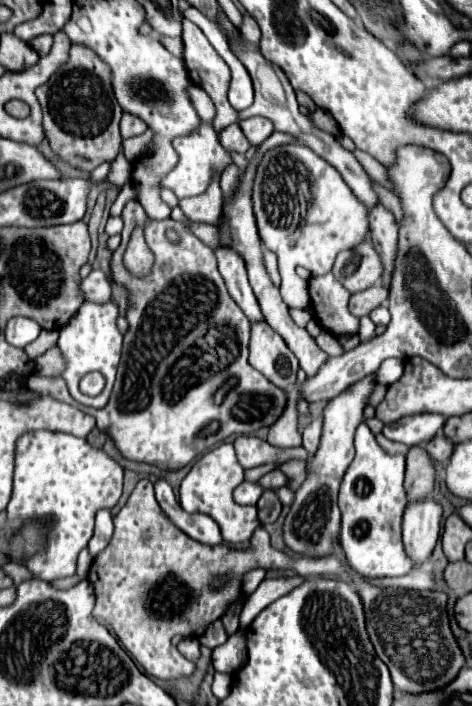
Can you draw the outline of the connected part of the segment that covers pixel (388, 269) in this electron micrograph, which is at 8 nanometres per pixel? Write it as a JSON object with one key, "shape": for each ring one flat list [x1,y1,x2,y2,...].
{"shape":[[378,206,370,210,370,236,372,246,380,254,384,264,382,284,386,290,390,290,390,280,394,272,394,260,396,260,396,248,398,248,398,224,390,210,384,206]]}

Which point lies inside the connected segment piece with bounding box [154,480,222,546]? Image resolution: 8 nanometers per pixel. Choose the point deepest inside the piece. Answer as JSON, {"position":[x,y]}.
{"position":[202,528]}

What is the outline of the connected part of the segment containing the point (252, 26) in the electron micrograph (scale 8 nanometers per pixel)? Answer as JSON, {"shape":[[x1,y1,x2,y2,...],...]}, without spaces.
{"shape":[[243,13,241,34,250,43,258,44,261,39,261,30,256,20,248,13]]}

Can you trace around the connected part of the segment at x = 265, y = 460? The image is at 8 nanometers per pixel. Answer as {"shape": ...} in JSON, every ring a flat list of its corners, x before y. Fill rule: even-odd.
{"shape":[[238,436,234,440,234,448,238,454,238,462,244,468,254,468,260,464,274,464,274,462,288,462,288,460,306,461,308,457,307,451,302,446,296,448,272,448,272,444,268,444,266,440,260,440,256,436]]}

